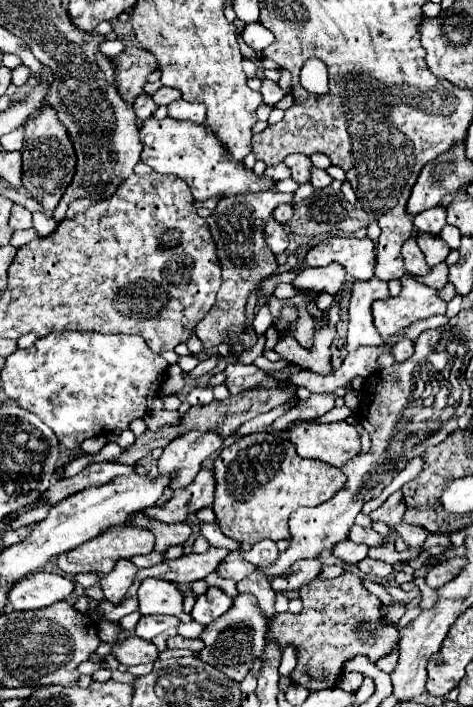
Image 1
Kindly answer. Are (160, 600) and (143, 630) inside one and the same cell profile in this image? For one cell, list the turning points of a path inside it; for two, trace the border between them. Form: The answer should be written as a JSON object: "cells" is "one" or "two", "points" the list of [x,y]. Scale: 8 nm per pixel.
{"cells":"two","points":[[141,615],[170,615],[179,618],[181,622]]}

